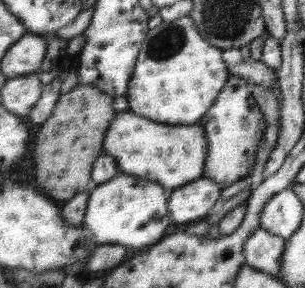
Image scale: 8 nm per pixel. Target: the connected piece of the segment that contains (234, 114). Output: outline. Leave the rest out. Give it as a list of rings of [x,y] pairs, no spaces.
[[[232,75],[231,85],[227,85],[227,89],[223,89],[223,97],[219,97],[219,105],[215,105],[215,109],[211,109],[211,113],[207,113],[203,121],[196,122],[203,125],[207,136],[207,158],[203,177],[219,182],[221,189],[233,185],[239,179],[249,178],[261,131],[265,135],[265,117],[261,117],[257,103],[251,102],[252,91],[249,91],[248,83],[239,79],[238,75]]]

